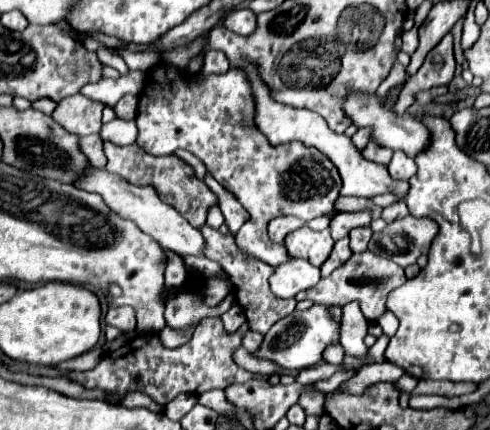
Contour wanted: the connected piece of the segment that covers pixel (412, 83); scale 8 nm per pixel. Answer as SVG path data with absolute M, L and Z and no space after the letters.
M445 35L425 57L421 69L407 79L399 101L395 103L395 111L401 115L413 103L413 95L417 91L425 91L431 87L447 85L455 73L455 57L453 57L453 37Z

